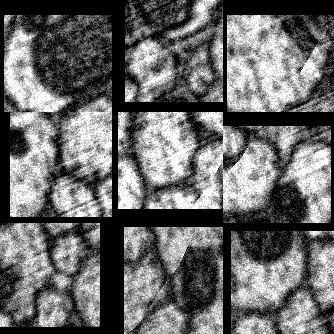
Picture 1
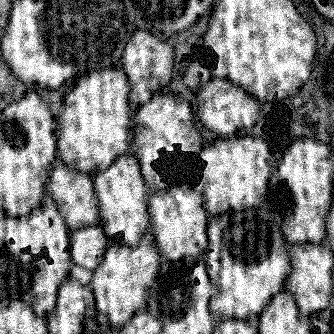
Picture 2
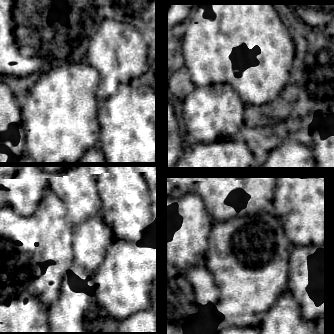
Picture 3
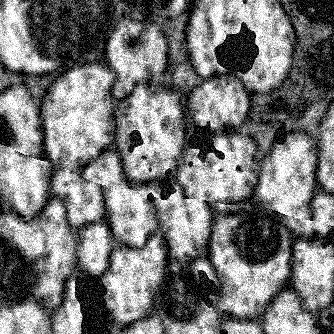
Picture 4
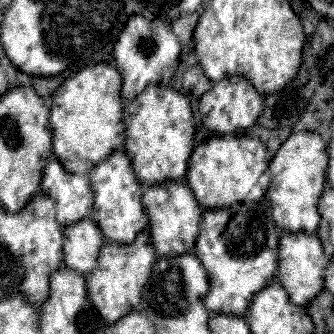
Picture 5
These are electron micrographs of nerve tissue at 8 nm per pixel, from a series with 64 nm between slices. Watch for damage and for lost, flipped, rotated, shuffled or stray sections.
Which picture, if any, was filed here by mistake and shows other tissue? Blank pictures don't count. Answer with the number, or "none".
none

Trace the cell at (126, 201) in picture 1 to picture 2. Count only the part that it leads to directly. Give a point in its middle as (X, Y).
(122, 191)

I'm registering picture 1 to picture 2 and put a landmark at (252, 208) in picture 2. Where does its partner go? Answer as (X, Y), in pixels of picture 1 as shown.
(258, 209)

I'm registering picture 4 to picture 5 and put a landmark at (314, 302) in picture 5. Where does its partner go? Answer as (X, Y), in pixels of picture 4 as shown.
(325, 305)

